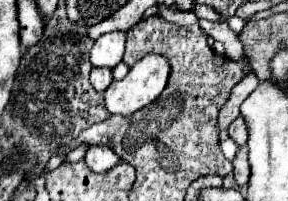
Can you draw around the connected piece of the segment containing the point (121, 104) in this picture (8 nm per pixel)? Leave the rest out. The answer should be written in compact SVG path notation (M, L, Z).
M147 54L131 66L123 80L111 82L105 90L105 104L111 114L131 116L133 112L151 104L165 90L169 80L169 66L165 56Z

